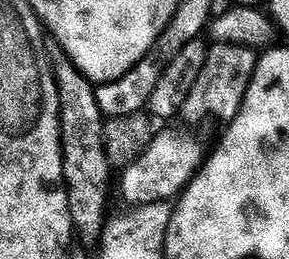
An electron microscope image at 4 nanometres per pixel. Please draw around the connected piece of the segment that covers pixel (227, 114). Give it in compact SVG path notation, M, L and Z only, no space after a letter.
M213 43L207 53L207 65L203 65L203 73L199 73L198 79L195 80L191 97L187 97L180 118L189 123L205 123L208 119L218 119L221 125L232 123L241 111L258 62L259 55L254 48Z

